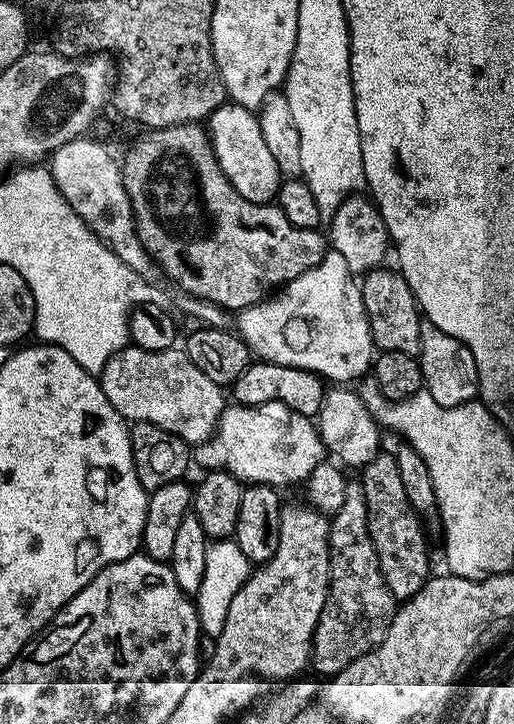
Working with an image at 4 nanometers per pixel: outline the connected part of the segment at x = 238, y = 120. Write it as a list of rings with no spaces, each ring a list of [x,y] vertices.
[[[225,102],[221,108],[214,110],[212,115],[208,117],[206,131],[212,141],[214,154],[218,158],[218,166],[222,170],[222,174],[226,174],[230,186],[234,186],[234,190],[238,190],[238,194],[242,194],[242,198],[255,204],[273,203],[280,192],[282,175],[278,164],[274,162],[274,157],[266,146],[262,126],[257,120],[257,113],[253,109],[244,108],[241,104]]]

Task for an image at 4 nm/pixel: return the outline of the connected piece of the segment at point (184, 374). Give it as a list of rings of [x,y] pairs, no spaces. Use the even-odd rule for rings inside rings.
[[[129,346],[115,352],[98,374],[100,389],[125,421],[150,422],[178,434],[190,446],[212,437],[226,407],[221,385],[210,382],[179,347],[151,352]]]

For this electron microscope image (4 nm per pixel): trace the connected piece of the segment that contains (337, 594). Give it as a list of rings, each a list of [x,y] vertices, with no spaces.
[[[349,482],[346,486],[346,498],[343,499],[338,511],[330,517],[328,525],[328,597],[320,611],[318,626],[314,630],[311,667],[313,669],[316,667],[321,672],[321,677],[331,678],[346,666],[350,666],[350,662],[362,658],[372,648],[380,645],[382,638],[388,633],[390,622],[396,616],[397,607],[396,597],[390,594],[382,578],[378,554],[370,538],[364,491],[359,482]]]

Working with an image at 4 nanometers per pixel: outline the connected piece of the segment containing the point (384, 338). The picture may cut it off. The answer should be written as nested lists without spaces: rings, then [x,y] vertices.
[[[381,266],[363,273],[359,281],[362,302],[372,331],[372,343],[380,352],[401,352],[419,357],[422,313],[406,278],[395,267]]]

